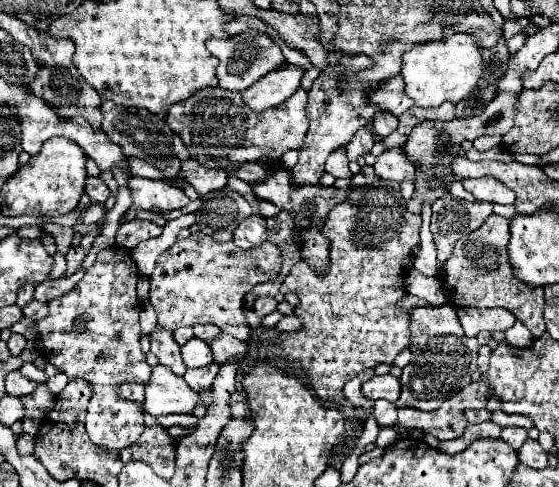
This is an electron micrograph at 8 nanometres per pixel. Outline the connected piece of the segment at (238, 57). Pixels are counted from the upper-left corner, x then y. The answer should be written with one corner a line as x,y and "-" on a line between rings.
257,31
233,35
225,41
223,39
209,39
207,49
221,61
217,67
217,79
219,79
219,85
229,91
245,91
257,79
261,79
263,75
267,75
269,71
273,71
275,67
285,63
285,57
283,57
279,45
269,35
257,33

